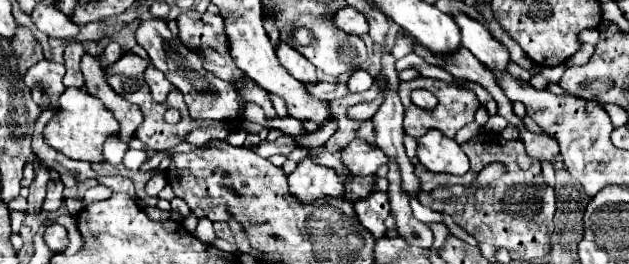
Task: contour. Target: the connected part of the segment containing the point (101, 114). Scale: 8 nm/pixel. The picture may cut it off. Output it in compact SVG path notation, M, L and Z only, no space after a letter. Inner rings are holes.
M66 89L58 101L60 101L60 109L64 109L64 117L50 119L50 123L44 129L44 141L52 149L68 155L70 159L88 161L88 163L106 163L102 155L104 141L116 135L120 129L112 113L108 113L108 109L104 109L104 105L96 101L96 97L88 97L84 89Z

